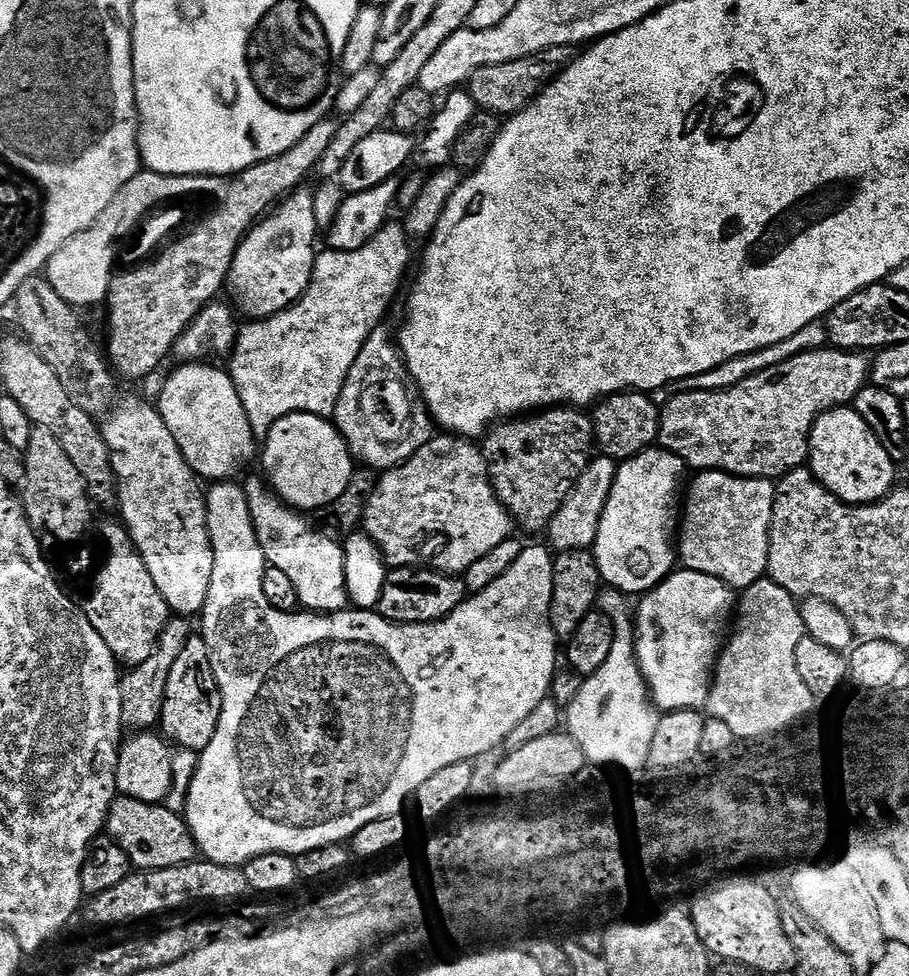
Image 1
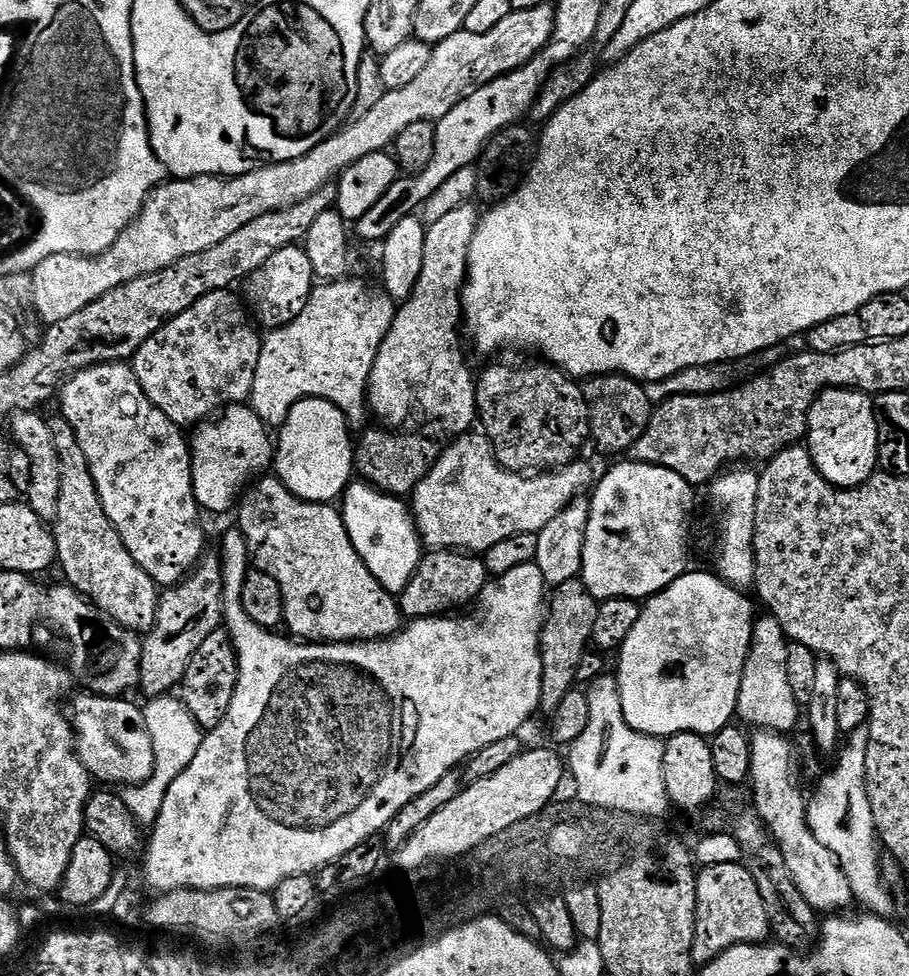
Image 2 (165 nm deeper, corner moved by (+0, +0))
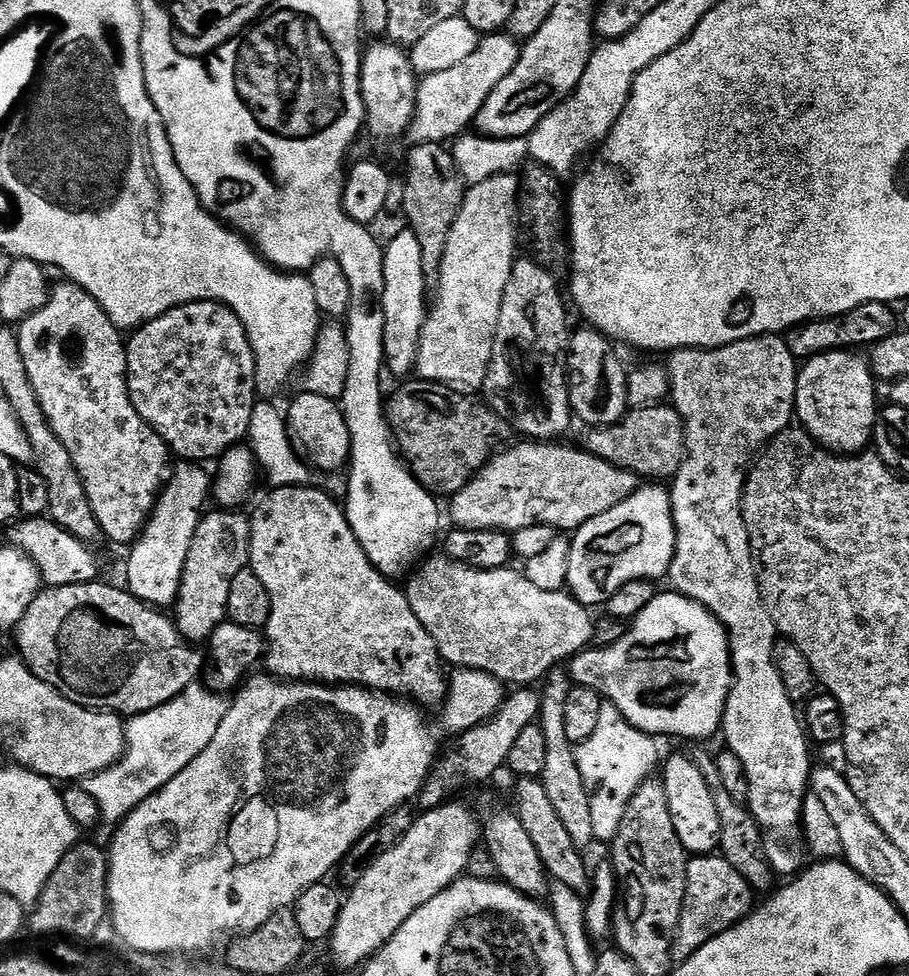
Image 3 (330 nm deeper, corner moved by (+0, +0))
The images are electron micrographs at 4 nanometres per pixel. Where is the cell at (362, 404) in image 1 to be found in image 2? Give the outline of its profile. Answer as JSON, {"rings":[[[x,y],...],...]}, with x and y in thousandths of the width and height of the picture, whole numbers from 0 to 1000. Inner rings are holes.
{"rings":[[[518,208],[504,211],[495,219],[490,219],[482,227],[470,231],[469,252],[464,252],[464,279],[460,281],[460,293],[436,317],[436,325],[420,346],[416,367],[411,367],[411,379],[405,388],[405,416],[410,427],[428,441],[440,441],[457,426],[471,425],[475,434],[484,443],[510,445],[525,433],[524,391],[515,378],[510,366],[508,344],[508,324],[504,319],[504,296],[513,287],[513,267],[517,260],[519,240],[528,230],[529,218],[519,214]]]}

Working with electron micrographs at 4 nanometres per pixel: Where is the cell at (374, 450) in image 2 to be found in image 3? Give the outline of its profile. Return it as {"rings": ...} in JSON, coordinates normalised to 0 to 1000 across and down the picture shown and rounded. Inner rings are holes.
{"rings":[[[453,387],[444,392],[449,391],[450,393],[442,394],[432,406],[430,403],[425,410],[425,425],[427,438],[431,441],[431,450],[439,462],[440,470],[448,475],[454,490],[476,508],[495,510],[501,504],[508,502],[513,494],[521,491],[556,454],[554,429],[542,418],[537,417],[531,409],[523,410],[519,407],[523,405],[512,404],[492,393],[475,393],[461,387]]]}

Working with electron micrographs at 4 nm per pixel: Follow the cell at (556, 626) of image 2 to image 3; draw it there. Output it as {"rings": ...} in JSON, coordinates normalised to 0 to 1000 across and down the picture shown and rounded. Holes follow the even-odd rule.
{"rings":[[[616,682],[608,684],[597,698],[592,741],[596,752],[601,752],[601,785],[596,788],[596,793],[592,798],[598,803],[602,817],[605,818],[615,840],[623,846],[623,851],[627,855],[631,867],[646,871],[650,865],[657,864],[653,841],[649,835],[649,814],[645,814],[645,805],[636,789],[634,767],[627,760],[627,756],[623,756],[623,744],[618,741],[623,727],[623,714],[627,712],[630,704],[629,694]]]}

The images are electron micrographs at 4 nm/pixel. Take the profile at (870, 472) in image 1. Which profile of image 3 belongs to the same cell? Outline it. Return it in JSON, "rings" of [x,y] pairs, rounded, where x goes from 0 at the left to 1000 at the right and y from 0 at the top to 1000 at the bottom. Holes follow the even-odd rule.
{"rings":[[[937,359],[906,361],[879,378],[876,386],[875,429],[904,459],[921,465],[945,465],[956,458],[961,447],[966,413],[966,390],[954,368]]]}

